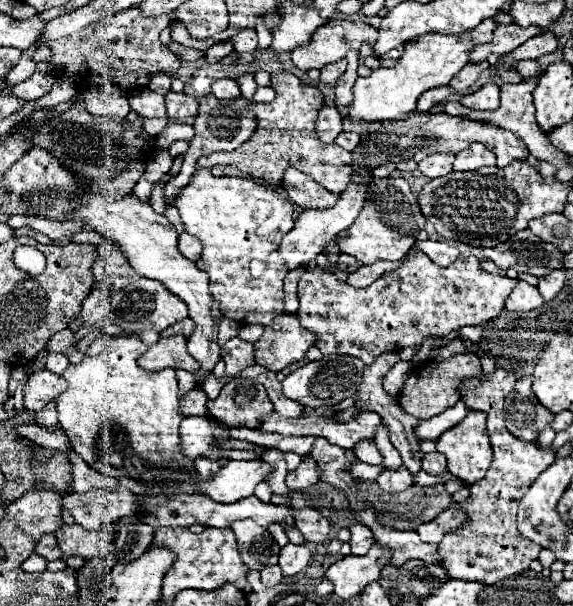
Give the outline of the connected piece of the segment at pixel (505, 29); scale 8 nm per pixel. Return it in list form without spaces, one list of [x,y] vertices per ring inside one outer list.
[[[500,24],[496,30],[494,30],[494,38],[486,44],[478,44],[476,48],[472,48],[472,56],[470,56],[470,62],[476,64],[476,62],[482,62],[488,58],[488,54],[498,54],[498,56],[504,56],[508,52],[512,52],[514,48],[518,48],[520,44],[524,44],[528,38],[540,34],[540,28],[536,26],[528,26],[528,28],[522,28],[518,24]]]

